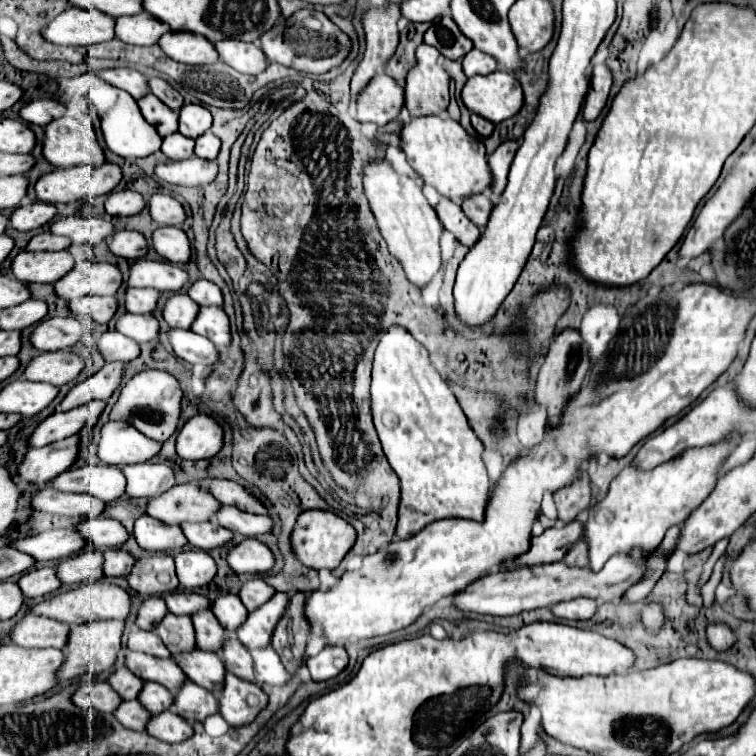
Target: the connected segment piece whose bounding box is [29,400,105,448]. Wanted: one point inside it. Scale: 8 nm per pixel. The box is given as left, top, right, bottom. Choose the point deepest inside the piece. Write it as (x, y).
(58, 426)

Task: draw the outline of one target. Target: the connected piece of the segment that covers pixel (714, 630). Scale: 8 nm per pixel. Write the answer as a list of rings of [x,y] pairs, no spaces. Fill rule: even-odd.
[[[709,624],[707,636],[709,636],[711,646],[717,650],[727,650],[727,646],[731,646],[731,642],[735,642],[735,636],[731,634],[731,630],[725,624]]]

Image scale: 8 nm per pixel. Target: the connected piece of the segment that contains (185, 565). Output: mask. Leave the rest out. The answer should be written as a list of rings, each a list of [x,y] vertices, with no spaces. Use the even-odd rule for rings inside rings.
[[[183,548],[173,554],[175,566],[177,566],[177,578],[179,584],[185,588],[205,586],[215,576],[215,560],[199,548]]]

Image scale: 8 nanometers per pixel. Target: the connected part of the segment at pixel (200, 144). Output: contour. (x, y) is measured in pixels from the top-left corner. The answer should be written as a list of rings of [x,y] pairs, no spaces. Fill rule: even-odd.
[[[207,130],[203,136],[199,136],[199,138],[195,140],[195,154],[197,154],[199,158],[215,160],[215,158],[217,158],[217,152],[219,152],[219,146],[221,146],[219,138],[217,138],[213,132]]]

